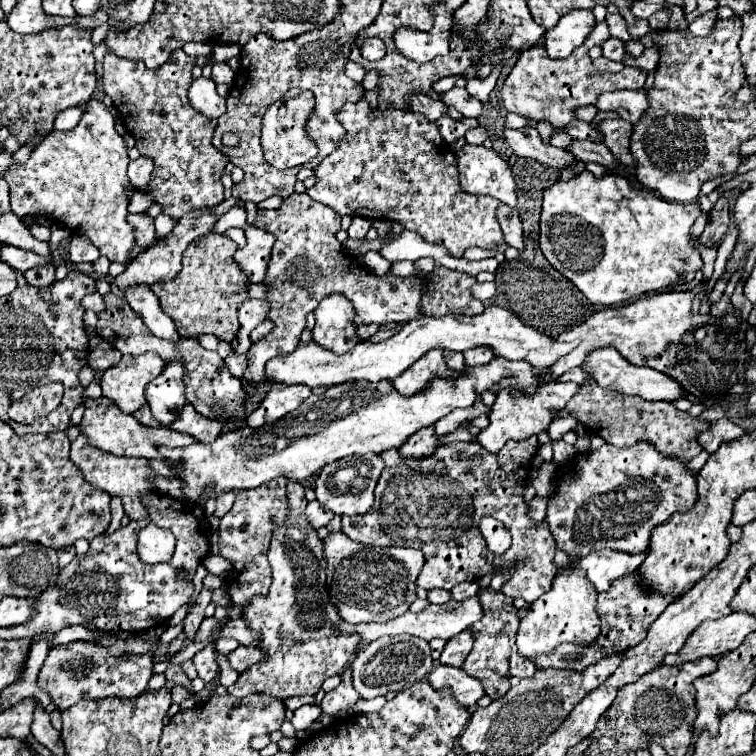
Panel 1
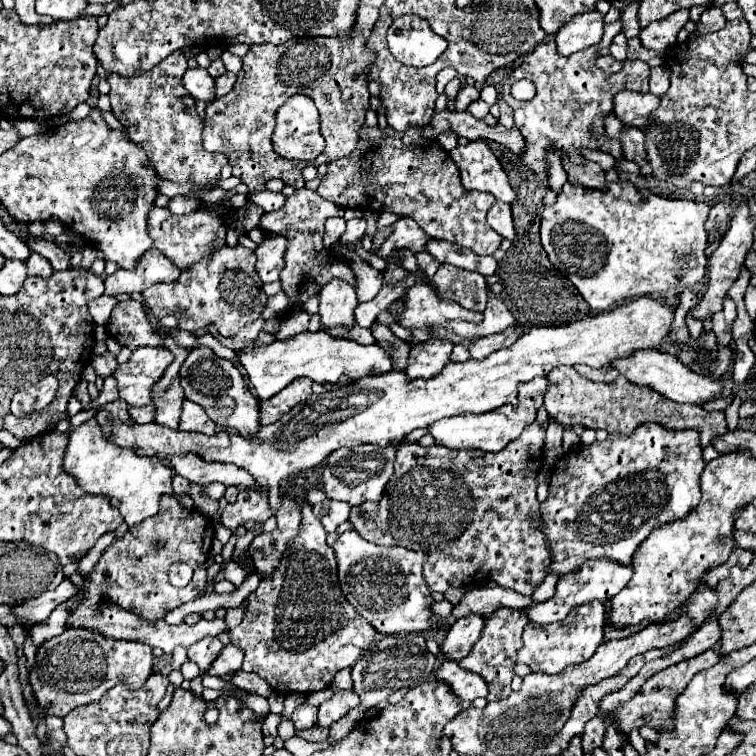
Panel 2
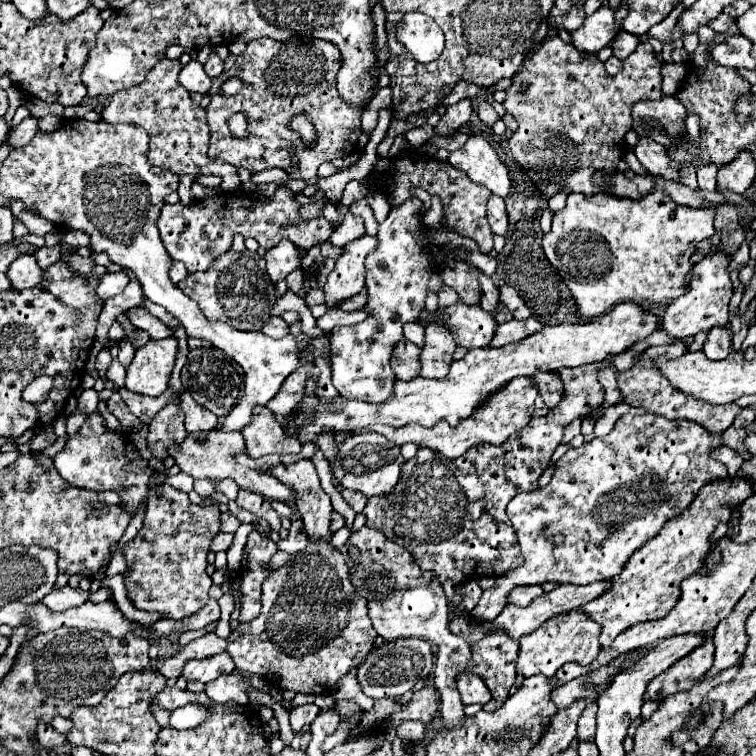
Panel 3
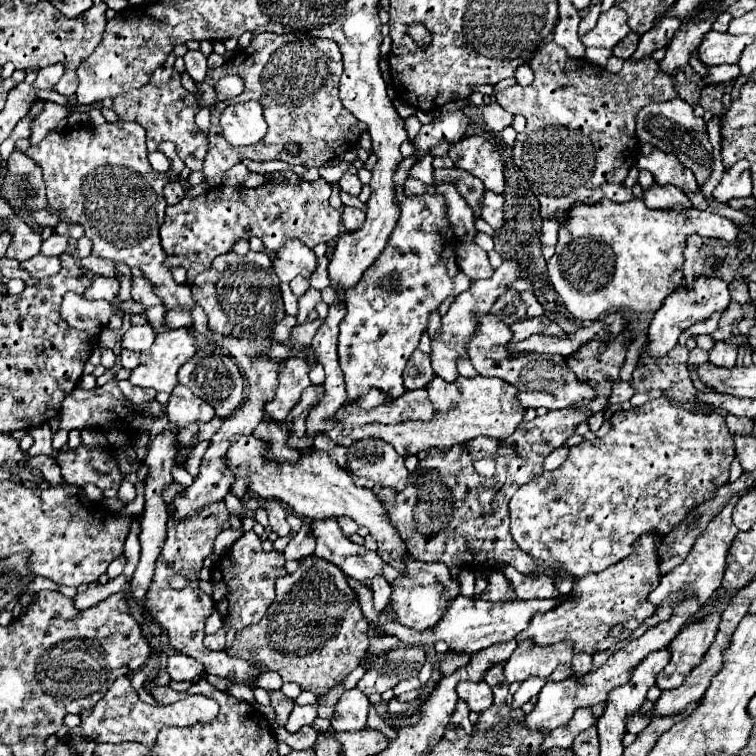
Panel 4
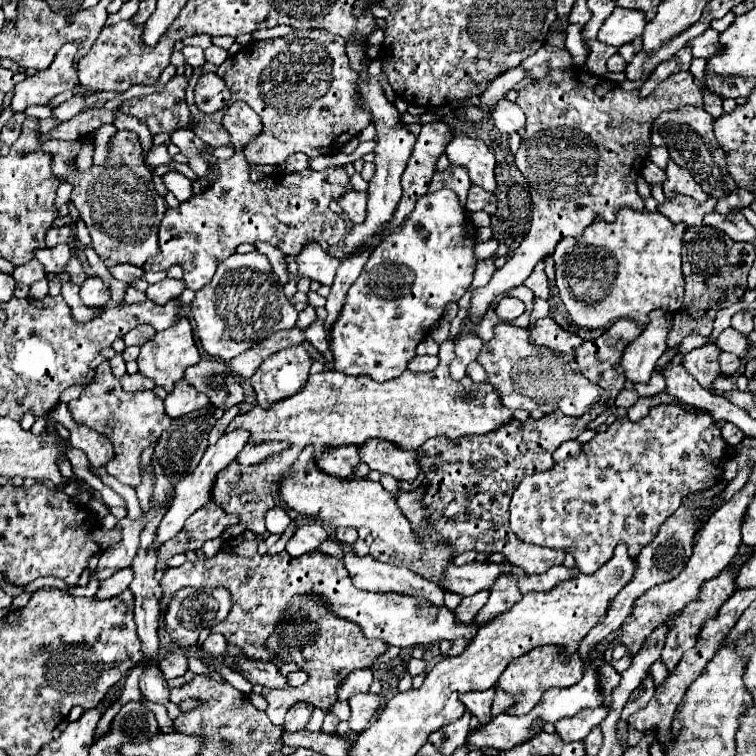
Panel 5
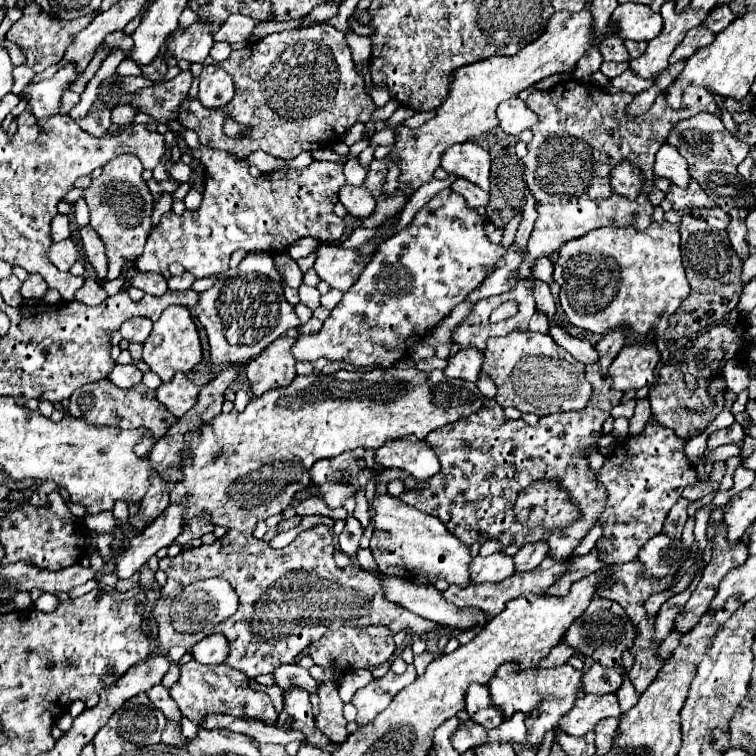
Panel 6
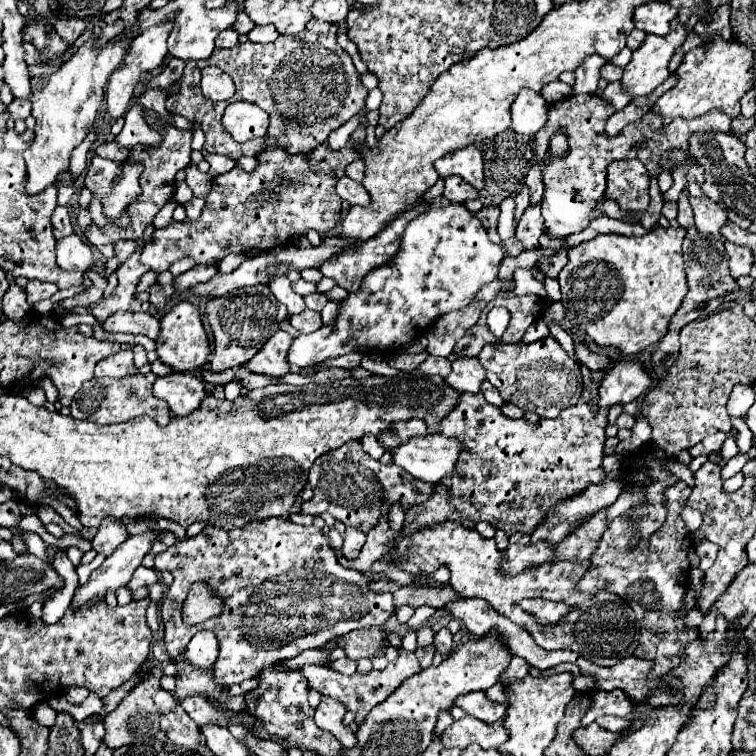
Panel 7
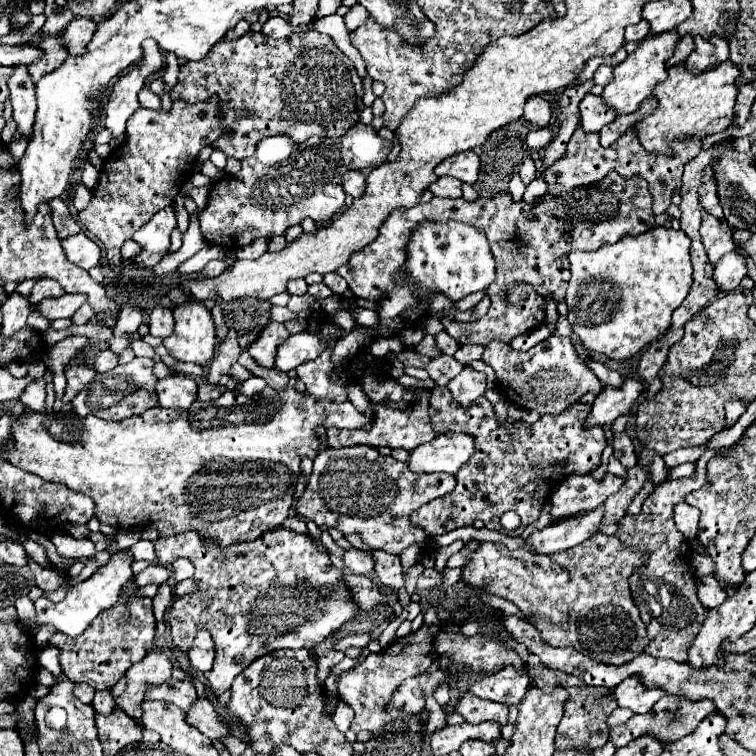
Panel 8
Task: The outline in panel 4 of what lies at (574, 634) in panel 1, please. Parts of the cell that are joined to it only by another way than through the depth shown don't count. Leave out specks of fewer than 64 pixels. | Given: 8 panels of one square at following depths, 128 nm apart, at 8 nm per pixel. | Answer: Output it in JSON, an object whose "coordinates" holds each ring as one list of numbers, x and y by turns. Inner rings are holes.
{"coordinates":[[524,640,516,652,512,652,508,664,504,666,506,680,524,682,530,676,548,678,554,668,562,662,572,662,574,644,558,642,552,646,536,646,532,640]]}

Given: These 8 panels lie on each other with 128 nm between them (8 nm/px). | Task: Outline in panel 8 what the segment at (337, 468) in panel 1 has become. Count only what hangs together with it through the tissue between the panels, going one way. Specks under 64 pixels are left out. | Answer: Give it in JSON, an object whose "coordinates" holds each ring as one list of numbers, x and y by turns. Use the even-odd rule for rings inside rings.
{"coordinates":[[438,434,434,440,420,444,414,452,410,452,406,464,416,474,430,474,430,472,446,472,456,474,462,464,474,452,472,436,470,434]]}

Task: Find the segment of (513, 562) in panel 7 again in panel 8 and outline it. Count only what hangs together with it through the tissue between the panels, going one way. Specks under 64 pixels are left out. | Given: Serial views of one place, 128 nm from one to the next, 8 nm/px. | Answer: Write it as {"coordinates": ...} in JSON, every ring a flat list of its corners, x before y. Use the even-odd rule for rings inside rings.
{"coordinates":[[598,506,592,512,576,514,560,520,560,524,550,524,544,530,530,534,524,540,524,546,530,546,534,554,558,554,574,548,576,544,588,540,600,526,604,506]]}

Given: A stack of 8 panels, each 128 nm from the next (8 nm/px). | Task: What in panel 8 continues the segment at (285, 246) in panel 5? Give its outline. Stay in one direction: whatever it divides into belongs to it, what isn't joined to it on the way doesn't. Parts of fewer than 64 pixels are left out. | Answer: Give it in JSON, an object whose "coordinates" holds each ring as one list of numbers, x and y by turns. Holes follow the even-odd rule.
{"coordinates":[[356,122,344,138,310,138,296,144,288,136,262,138,254,156,242,160,240,172,216,180,208,194,208,206,200,214,200,230,208,244,236,250,252,240,284,234,290,226,312,218,316,224,332,220,344,206,340,180,348,170,380,164,392,142,378,136,372,126]]}

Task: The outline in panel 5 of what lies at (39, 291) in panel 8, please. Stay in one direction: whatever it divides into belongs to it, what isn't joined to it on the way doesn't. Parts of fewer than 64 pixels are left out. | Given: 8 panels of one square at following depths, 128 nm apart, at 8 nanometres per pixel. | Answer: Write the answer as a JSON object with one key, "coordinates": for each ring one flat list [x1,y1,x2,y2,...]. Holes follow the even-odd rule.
{"coordinates":[[30,260,28,264,22,264,22,266,14,266,14,270,10,274,16,282,28,284,28,286,38,282,40,278,44,278,44,270,40,268,40,264,36,264,36,260]]}

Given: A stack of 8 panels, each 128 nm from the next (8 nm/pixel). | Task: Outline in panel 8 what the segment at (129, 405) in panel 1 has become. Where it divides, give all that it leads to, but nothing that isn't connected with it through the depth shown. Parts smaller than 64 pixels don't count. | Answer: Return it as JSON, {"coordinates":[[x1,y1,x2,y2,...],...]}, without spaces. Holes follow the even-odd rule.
{"coordinates":[[184,302,172,310,174,314,174,332,162,340,166,346,168,354,180,362,194,362,204,366,212,356,214,356,214,346,216,346,216,332,214,332,214,320,210,312,204,308,200,302]]}

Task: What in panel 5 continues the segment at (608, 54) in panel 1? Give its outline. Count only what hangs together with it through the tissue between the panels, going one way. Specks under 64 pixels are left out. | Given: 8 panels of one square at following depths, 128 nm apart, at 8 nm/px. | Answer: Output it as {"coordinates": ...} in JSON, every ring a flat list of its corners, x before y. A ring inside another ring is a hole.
{"coordinates":[[636,38,636,40,632,40,632,42,624,44,624,46,620,46,620,48,618,48,618,54,620,54,626,62,630,62,630,60,632,60,632,56,634,56,640,48,642,48,642,40,640,40,640,38]]}

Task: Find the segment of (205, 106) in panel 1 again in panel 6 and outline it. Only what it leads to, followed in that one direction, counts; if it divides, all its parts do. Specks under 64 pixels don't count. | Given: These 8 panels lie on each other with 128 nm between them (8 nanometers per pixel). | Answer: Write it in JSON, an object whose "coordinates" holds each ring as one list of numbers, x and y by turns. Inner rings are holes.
{"coordinates":[[196,22,188,30,180,28,176,34,172,34,168,42,168,50,174,52,174,58,194,64,194,62,204,62,208,58,212,44,214,40,210,28,206,24]]}

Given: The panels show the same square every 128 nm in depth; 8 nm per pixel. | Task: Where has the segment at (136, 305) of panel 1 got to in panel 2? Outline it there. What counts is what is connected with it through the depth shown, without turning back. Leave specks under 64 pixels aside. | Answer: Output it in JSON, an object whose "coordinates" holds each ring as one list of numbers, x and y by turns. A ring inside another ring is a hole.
{"coordinates":[[152,316,150,322,154,330,164,338,166,348,174,354,174,362,166,368,162,378,152,386,152,404,156,406,156,422,166,428,178,428,178,418,184,402,184,390,180,386,180,366,186,360,188,350,170,338,170,328,160,326,156,316]]}

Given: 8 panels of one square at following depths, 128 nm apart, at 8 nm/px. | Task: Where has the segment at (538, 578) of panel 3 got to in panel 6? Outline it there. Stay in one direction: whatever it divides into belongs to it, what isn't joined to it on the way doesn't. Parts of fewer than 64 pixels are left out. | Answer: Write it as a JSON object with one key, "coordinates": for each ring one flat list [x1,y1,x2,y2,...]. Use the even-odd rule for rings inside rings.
{"coordinates":[[652,416,642,434,628,436,620,442,606,458,602,470,596,472,596,480,606,488,606,506,598,516,604,534,596,542,604,564,624,564,634,560,636,552,652,536,662,532,662,524,682,490,698,480,696,468,686,460,684,446,684,438,676,436,674,430,662,426],[536,480,520,490,514,512,524,528,544,526,546,530,562,530,582,514,578,504,570,502,570,492,548,480]]}

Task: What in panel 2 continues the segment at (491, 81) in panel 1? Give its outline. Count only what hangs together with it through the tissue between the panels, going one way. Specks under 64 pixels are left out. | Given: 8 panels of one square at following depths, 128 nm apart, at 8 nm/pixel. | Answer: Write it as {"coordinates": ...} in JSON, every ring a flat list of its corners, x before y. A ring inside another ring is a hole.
{"coordinates":[[470,84,462,86,458,96,456,96,456,110,466,110,468,104,472,100,478,100,478,98,480,98,480,90,476,86,470,86]]}

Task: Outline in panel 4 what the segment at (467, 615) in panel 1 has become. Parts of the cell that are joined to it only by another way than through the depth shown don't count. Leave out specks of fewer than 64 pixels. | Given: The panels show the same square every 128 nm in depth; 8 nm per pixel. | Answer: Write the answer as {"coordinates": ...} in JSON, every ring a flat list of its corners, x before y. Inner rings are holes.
{"coordinates":[[506,566,506,576,514,584,514,594,516,594,518,600,558,596,558,590,554,586,554,580,548,580,548,576,528,578,528,576,516,572,512,566]]}

